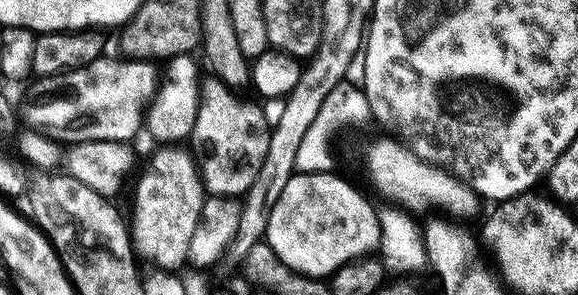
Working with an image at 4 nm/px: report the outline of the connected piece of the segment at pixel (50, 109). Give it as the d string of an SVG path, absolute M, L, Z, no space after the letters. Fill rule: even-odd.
M100 57L87 67L44 78L43 96L28 105L26 122L56 140L64 139L67 145L93 141L131 141L142 127L144 130L149 104L157 94L156 64L126 57L107 58Z

